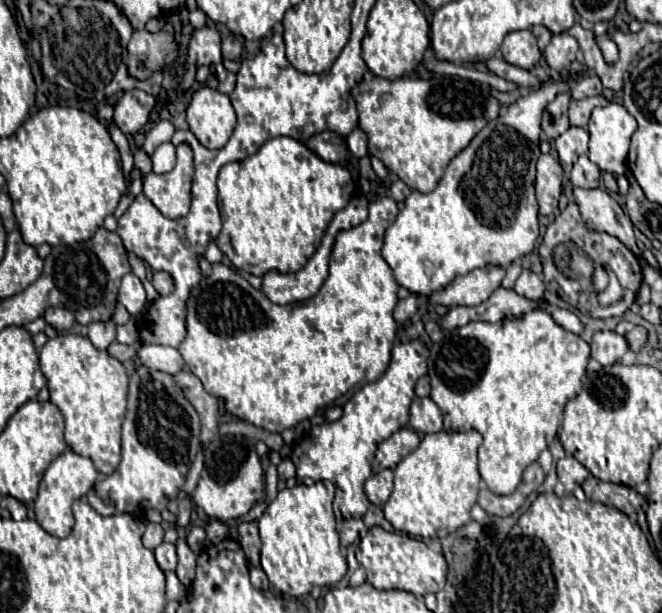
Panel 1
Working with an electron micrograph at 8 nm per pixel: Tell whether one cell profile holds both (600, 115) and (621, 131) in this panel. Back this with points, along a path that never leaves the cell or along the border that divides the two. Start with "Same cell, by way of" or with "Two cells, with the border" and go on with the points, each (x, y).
Same cell, by way of (607, 126)

